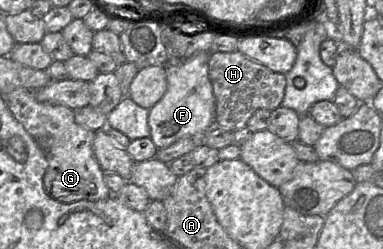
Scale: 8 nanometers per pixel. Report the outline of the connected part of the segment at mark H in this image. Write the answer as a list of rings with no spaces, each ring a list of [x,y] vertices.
[[[238,50],[210,52],[208,74],[216,103],[215,126],[235,131],[247,127],[249,118],[258,109],[273,111],[281,106],[286,87],[285,74],[270,70]]]

